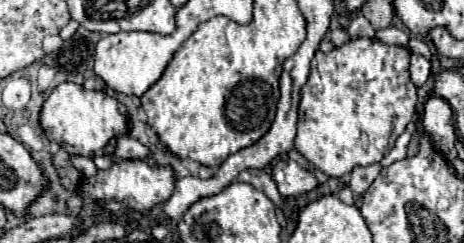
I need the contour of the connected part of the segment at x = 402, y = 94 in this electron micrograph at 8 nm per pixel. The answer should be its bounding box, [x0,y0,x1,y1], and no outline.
[295,38,417,178]

